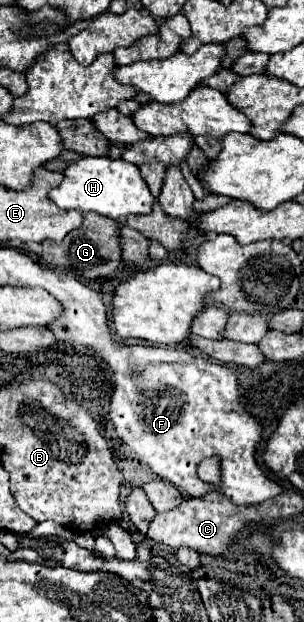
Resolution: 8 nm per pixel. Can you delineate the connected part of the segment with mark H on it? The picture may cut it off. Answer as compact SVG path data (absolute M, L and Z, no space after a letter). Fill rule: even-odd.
M81 158L77 162L67 164L63 170L63 180L49 192L49 198L63 210L77 212L97 212L113 220L123 220L129 214L149 214L153 206L153 196L139 174L139 168L125 162L123 158Z

